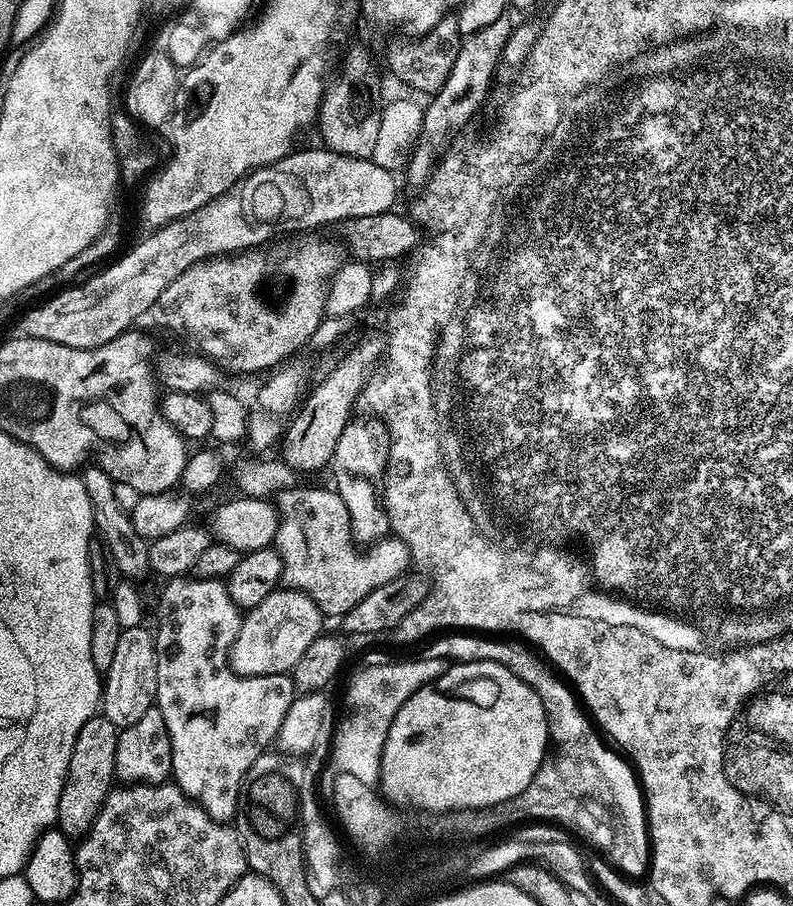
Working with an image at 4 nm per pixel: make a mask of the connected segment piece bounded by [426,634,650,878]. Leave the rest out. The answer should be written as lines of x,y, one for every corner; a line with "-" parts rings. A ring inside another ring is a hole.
444,634
433,639
431,641
433,644
426,648
426,652
434,658
461,664
479,660
498,662
508,668
510,674
526,682
526,686
530,686
534,694
538,694
548,715
550,747
544,761
538,766
534,778
530,778
530,786
526,786
526,790
518,794
521,801
517,804
516,814
522,822
551,822
576,836
578,834
582,839
589,840
597,848
596,852
612,867
632,878
643,877
643,872
645,875
650,868
650,841
646,823
646,801
633,765
615,747
606,743
605,737
601,735
597,725
590,719
589,713
582,707
575,691
557,675
547,659
527,643
511,644
508,640
511,639
489,638
484,634

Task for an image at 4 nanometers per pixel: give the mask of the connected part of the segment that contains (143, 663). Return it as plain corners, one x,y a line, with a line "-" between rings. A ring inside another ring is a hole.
147,627
138,628
121,628
118,634
118,646
114,650
114,658
110,661
110,670
103,673
102,676
102,714
110,722
114,722
114,726
119,730
130,726
134,722
138,722
138,718
142,718
142,714
146,714
146,710
150,710
156,703
156,687
158,686
158,662
156,661
156,637
151,631
147,632

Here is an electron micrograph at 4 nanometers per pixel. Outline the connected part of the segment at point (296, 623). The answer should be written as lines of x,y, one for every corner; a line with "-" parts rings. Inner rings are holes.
275,590
253,608
243,613
240,629
228,649
228,666
237,676
282,676
291,673
293,666
302,658
306,646
322,635
320,628
326,623
320,607
304,592

